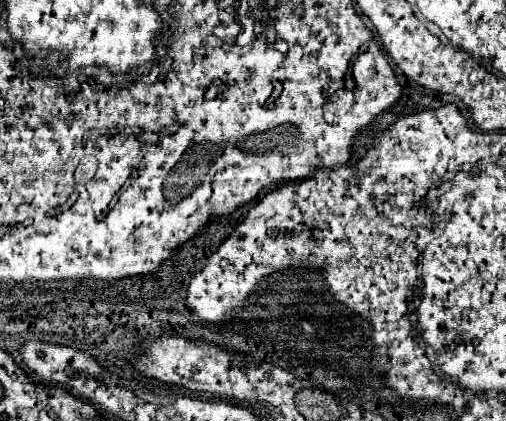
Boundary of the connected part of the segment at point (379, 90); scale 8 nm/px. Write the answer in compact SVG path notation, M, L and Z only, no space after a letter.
M372 41L364 53L358 55L352 67L354 79L356 79L356 89L354 97L356 99L368 99L368 103L376 103L378 99L386 101L388 107L390 103L398 103L402 97L402 87L396 81L396 75L380 51L380 47Z

